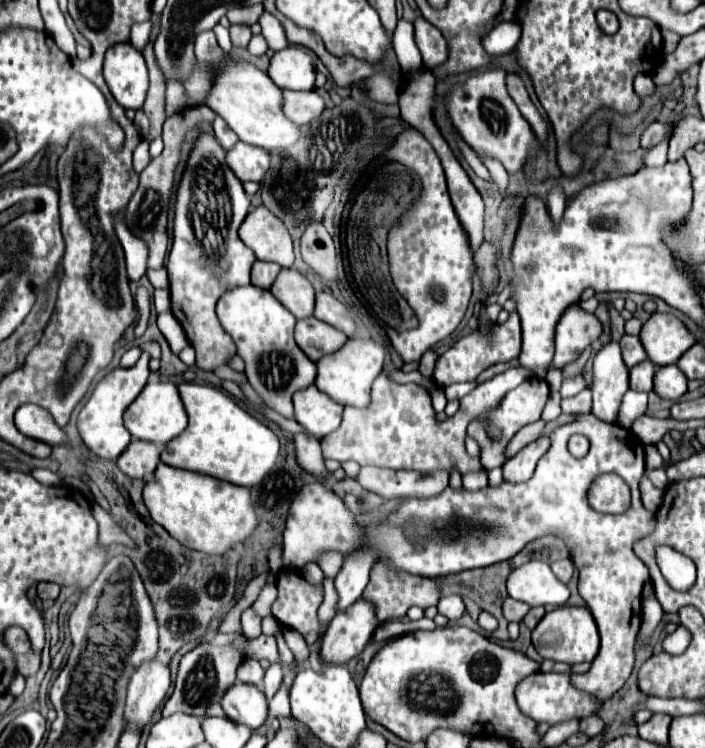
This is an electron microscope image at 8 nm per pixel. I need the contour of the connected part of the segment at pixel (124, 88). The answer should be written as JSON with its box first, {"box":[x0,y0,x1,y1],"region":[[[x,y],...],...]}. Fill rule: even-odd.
{"box":[105,44,149,110],"region":[[[113,44],[105,54],[105,82],[121,108],[139,110],[149,88],[149,74],[143,54],[127,44]]]}

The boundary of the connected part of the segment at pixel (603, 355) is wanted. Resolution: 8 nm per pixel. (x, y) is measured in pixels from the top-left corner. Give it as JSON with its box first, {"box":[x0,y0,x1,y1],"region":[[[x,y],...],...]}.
{"box":[591,342,629,422],"region":[[[609,342],[595,354],[591,390],[591,412],[603,422],[615,422],[621,400],[629,390],[629,368],[623,364],[619,344]]]}

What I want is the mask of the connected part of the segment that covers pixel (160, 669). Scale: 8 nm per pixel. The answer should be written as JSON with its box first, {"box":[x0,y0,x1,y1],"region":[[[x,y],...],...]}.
{"box":[125,660,169,732],"region":[[[157,660],[137,668],[129,680],[125,702],[125,726],[137,726],[139,732],[151,724],[157,706],[169,690],[169,668]]]}

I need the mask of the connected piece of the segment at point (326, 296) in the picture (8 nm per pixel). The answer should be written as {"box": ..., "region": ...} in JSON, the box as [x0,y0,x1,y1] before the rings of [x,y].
{"box":[315,292,355,336],"region":[[[317,292],[315,296],[315,318],[321,322],[331,324],[333,328],[345,332],[347,336],[355,334],[355,320],[351,318],[345,304],[341,304],[333,294],[329,292]]]}

